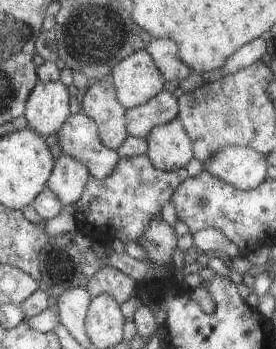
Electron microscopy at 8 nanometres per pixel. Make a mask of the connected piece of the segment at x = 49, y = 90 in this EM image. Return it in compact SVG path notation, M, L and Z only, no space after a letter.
M40 80L28 97L24 118L28 126L48 137L62 129L70 116L68 102L68 90L60 80Z

